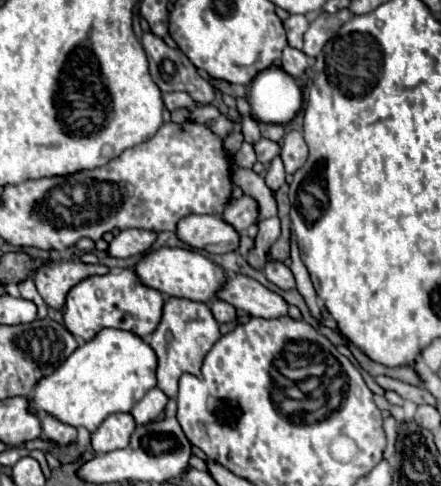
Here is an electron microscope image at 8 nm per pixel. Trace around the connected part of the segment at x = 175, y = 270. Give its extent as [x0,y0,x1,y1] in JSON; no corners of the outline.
[134,247,226,303]

